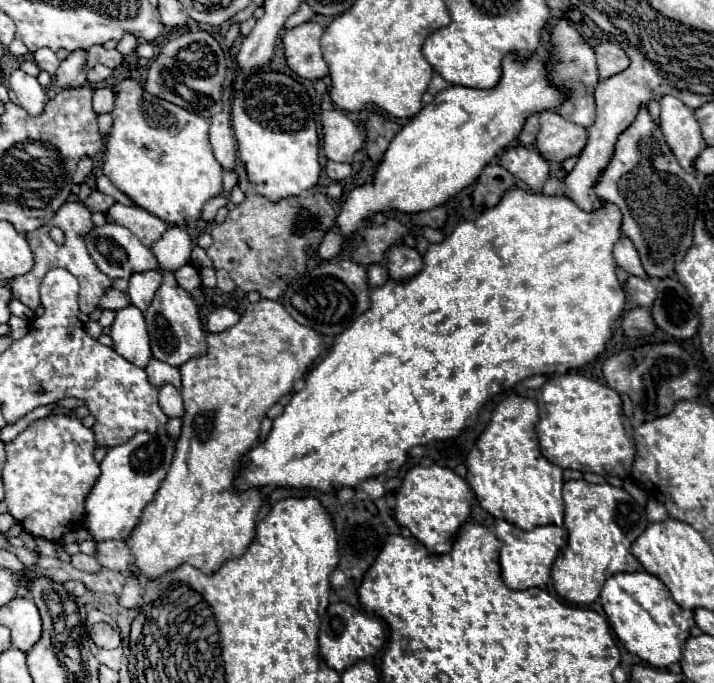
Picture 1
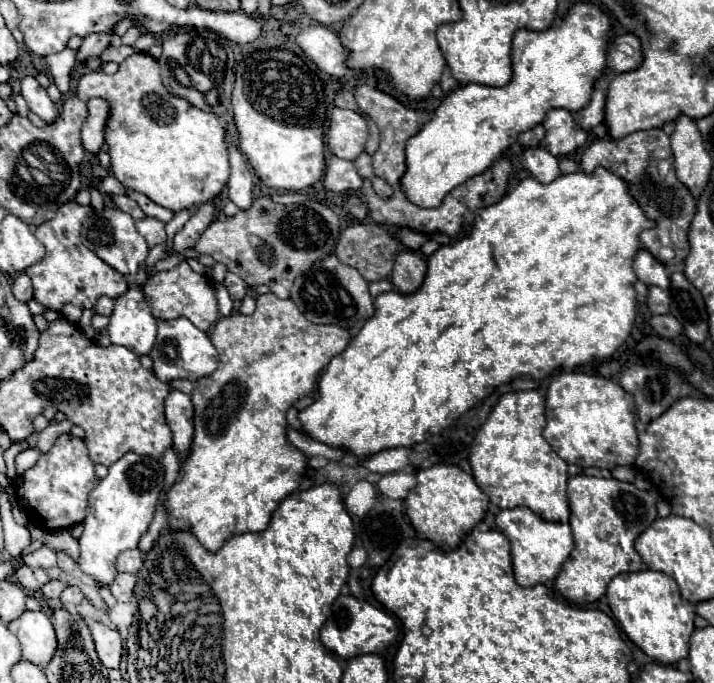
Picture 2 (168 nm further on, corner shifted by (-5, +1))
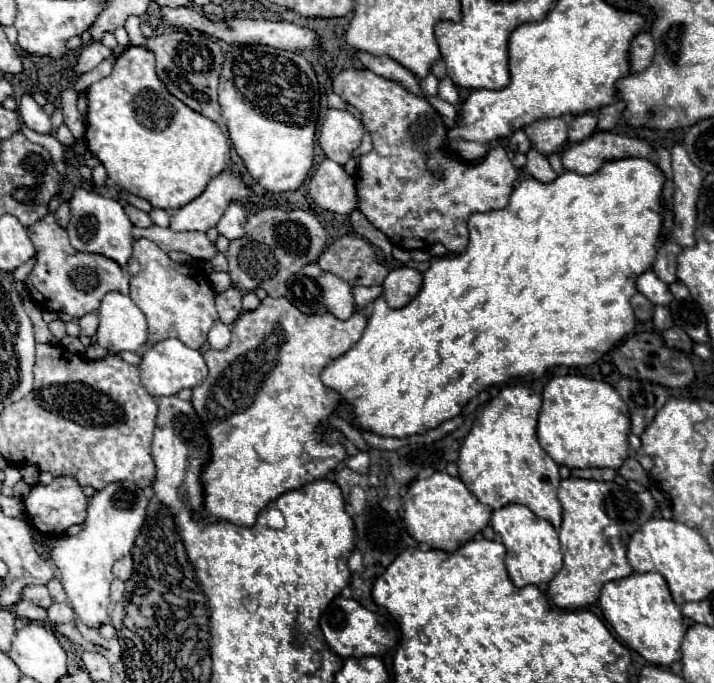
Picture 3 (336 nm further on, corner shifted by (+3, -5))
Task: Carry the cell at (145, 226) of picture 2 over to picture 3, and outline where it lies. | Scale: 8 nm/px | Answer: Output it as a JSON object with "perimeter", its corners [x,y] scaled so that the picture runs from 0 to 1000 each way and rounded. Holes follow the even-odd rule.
{"perimeter":[[[193,348],[188,375],[179,384],[182,436],[207,469],[207,507],[230,495],[252,495],[266,510],[283,510],[294,477],[305,469],[300,451],[300,425],[291,416],[290,400],[262,387],[241,384],[230,366],[213,351]]]}

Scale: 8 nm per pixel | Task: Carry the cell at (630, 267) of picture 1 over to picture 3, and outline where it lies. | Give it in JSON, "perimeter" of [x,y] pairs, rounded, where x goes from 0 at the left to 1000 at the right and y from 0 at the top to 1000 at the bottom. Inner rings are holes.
{"perimeter":[[[905,395],[902,401],[894,404],[891,422],[896,430],[902,430],[916,445],[936,448],[941,442],[941,428],[936,425],[936,416],[930,416],[927,422],[927,410],[922,410],[922,404],[913,395]]]}

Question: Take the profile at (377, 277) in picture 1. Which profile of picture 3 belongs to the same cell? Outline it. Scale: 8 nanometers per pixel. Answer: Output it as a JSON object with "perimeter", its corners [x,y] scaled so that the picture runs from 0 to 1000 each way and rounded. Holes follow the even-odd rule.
{"perimeter":[[[496,419],[493,428],[496,428],[499,448],[510,451],[510,448],[515,448],[518,442],[524,442],[535,430],[535,422],[532,419]]]}

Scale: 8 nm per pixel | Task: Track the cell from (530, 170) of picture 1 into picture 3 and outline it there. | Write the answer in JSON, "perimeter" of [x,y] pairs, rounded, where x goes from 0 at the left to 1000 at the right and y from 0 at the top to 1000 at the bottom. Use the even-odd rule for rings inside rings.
{"perimeter":[[[742,220],[739,225],[737,225],[737,243],[734,243],[734,252],[737,255],[742,255],[745,261],[751,261],[754,266],[759,266],[759,269],[770,269],[773,264],[779,264],[779,252],[773,249],[773,243],[768,240],[768,234],[756,225],[756,223],[751,223],[751,220]]]}

